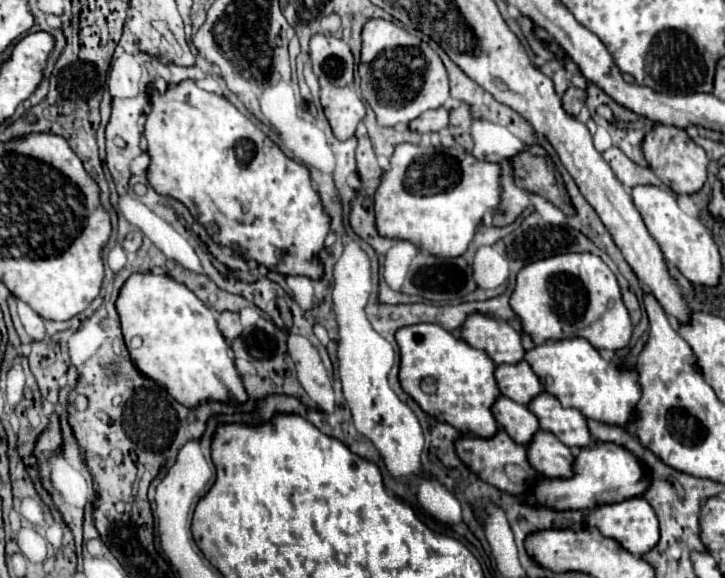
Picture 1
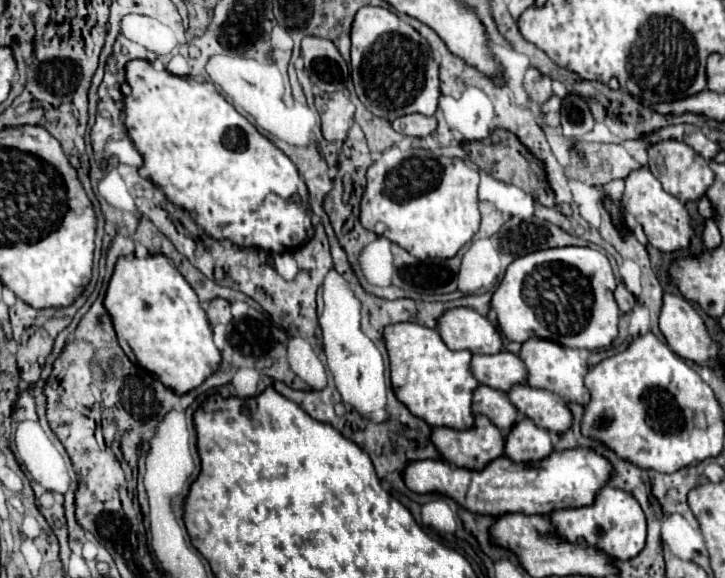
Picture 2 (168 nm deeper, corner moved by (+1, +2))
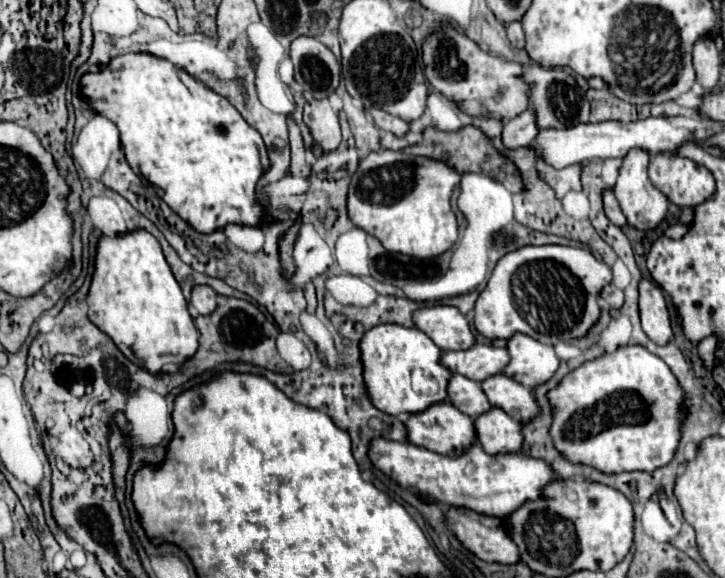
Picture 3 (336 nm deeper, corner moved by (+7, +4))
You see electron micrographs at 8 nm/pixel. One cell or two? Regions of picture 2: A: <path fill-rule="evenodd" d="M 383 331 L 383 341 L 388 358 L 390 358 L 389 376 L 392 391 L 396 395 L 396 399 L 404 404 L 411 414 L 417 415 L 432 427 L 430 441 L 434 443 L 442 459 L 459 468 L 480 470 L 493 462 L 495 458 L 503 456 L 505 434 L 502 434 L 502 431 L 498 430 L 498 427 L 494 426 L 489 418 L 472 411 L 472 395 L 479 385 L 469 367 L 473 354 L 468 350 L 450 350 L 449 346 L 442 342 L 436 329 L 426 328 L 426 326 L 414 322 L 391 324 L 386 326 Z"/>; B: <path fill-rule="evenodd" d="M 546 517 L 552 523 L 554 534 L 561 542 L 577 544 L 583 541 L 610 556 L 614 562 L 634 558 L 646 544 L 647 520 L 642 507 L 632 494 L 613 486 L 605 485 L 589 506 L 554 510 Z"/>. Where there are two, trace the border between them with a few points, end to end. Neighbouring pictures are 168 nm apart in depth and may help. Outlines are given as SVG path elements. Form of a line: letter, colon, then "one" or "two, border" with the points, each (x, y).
A: two, border (474, 413), (473, 423), (468, 428), (456, 429), (446, 425), (432, 427)
B: one

